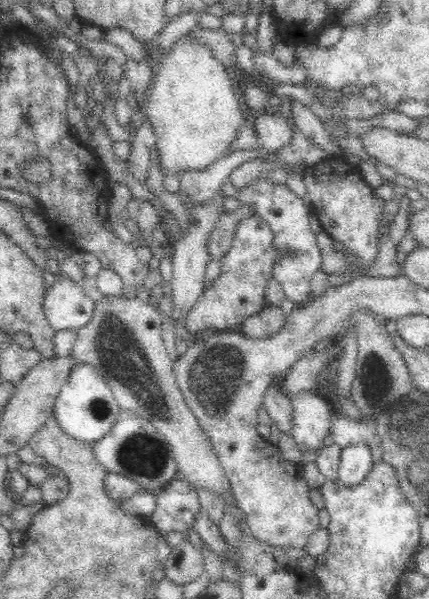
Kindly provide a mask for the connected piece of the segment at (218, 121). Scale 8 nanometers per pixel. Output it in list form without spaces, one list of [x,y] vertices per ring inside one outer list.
[[[191,36],[176,39],[159,66],[145,112],[154,128],[160,169],[177,176],[180,171],[208,168],[216,159],[228,155],[241,124],[249,116],[241,114],[232,73],[215,58],[209,44]]]

